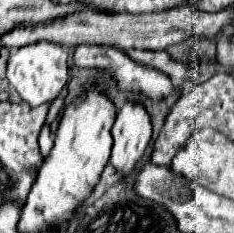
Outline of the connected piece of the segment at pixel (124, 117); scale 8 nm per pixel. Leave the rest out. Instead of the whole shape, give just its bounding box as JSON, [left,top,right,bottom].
[110,102,152,178]

